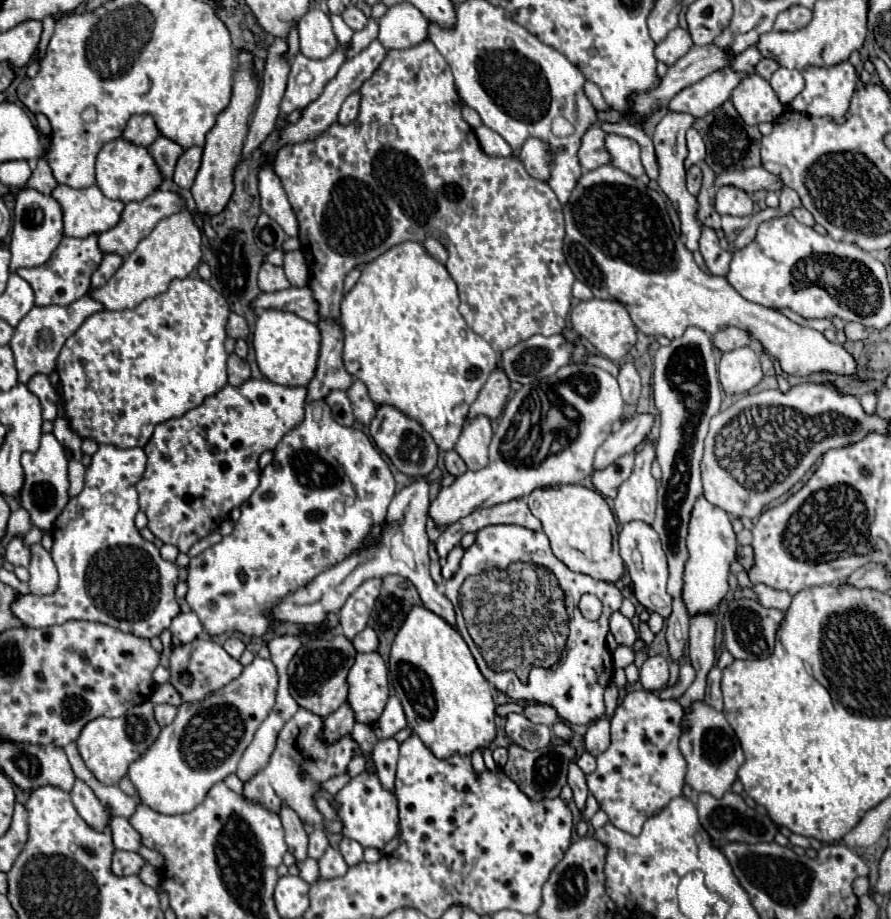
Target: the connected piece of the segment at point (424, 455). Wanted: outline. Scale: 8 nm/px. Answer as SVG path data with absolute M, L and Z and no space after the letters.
M389 404L379 406L377 408L377 416L373 418L369 430L371 430L371 436L373 436L375 444L391 458L395 468L401 470L403 474L425 476L435 468L437 456L439 456L439 448L437 448L433 436L417 420L409 418L399 408L389 406Z

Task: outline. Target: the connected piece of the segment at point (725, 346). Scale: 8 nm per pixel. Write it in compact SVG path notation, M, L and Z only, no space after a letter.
M723 328L717 334L713 334L711 340L719 352L731 352L735 348L747 346L751 342L751 336L741 328Z

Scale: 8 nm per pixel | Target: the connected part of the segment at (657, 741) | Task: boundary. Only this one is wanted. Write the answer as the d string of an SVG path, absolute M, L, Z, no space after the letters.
M633 690L619 704L611 720L611 746L597 756L597 770L587 776L589 792L597 798L601 810L609 816L611 824L615 824L619 830L639 836L647 818L659 814L675 796L681 796L687 772L687 762L679 750L681 720L683 708L679 702L661 700L655 692L649 690Z

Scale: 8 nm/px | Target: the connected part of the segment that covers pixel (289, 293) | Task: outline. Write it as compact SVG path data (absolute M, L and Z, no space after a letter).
M287 288L287 290L279 290L279 292L271 292L271 294L259 294L253 302L251 308L259 308L259 310L267 310L267 308L275 308L275 310L283 310L283 312L293 312L299 314L301 318L309 320L309 322L319 322L317 316L317 304L311 296L311 288Z

